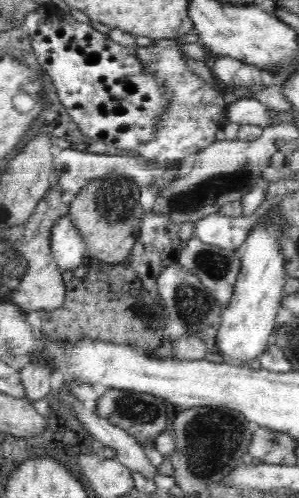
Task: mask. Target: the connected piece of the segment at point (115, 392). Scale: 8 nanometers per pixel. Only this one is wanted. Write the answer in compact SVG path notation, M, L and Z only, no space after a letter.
M121 388L107 389L95 405L95 414L107 419L113 425L124 429L129 435L137 438L139 443L154 443L155 438L165 432L167 425L167 409L163 398L149 395L146 392L127 391Z

